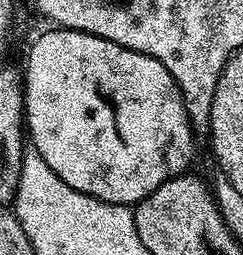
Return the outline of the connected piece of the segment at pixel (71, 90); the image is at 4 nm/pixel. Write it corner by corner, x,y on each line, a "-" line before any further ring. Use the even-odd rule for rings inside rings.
49,27
49,32
44,32
32,44
28,52
28,65
23,65
24,77
24,114
26,117
26,132
30,137
31,147
42,154
46,166
66,182
74,190
78,190
87,196
93,196
99,200
105,200
107,204
126,204
135,206
146,199
162,182
169,180
171,176
183,176
189,171
192,164
192,155
196,152
196,140
190,118
186,114
184,96
180,88
174,82
170,70
158,62
158,58
150,58
141,52
130,50
113,40
107,40
101,36
95,36
89,32
79,32
73,28

